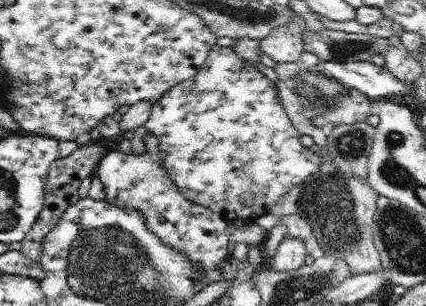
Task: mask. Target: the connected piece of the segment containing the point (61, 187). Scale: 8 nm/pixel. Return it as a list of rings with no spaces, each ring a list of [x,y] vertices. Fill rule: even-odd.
[[[89,142],[88,145],[77,146],[73,152],[63,158],[57,158],[49,167],[46,187],[44,190],[44,204],[40,211],[35,225],[27,232],[22,239],[20,253],[22,257],[29,258],[31,262],[39,262],[42,254],[42,243],[44,237],[57,225],[65,210],[79,201],[77,194],[84,179],[95,176],[95,169],[100,159],[107,153],[107,149],[97,142]]]

